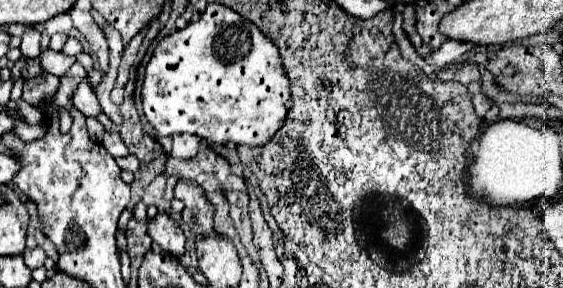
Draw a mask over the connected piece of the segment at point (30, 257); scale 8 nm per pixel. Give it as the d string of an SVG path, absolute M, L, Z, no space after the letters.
M37 246L35 250L25 250L23 252L23 258L25 258L25 264L31 268L31 270L35 270L35 268L39 268L39 266L43 266L43 262L45 262L45 252Z

